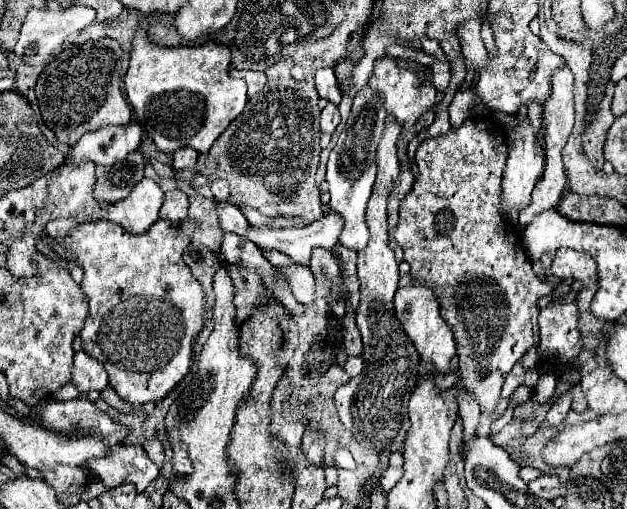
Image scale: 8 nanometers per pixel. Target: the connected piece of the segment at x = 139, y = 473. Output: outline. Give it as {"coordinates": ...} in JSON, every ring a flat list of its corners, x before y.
{"coordinates":[[119,444,113,448,113,456,89,460,87,468,93,470,107,488,133,484,137,492,143,492,159,474,159,468,147,458,147,452,139,444]]}

